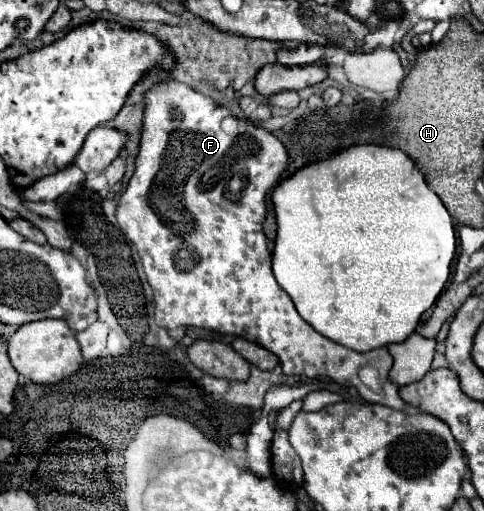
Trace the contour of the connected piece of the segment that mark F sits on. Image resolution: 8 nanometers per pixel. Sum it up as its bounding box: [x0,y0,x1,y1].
[116,80,404,410]

